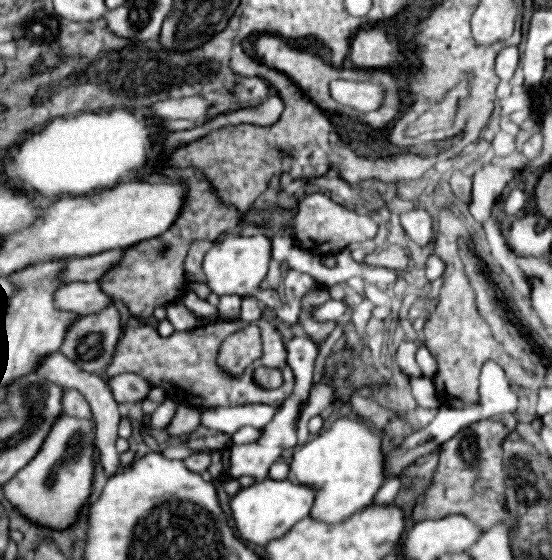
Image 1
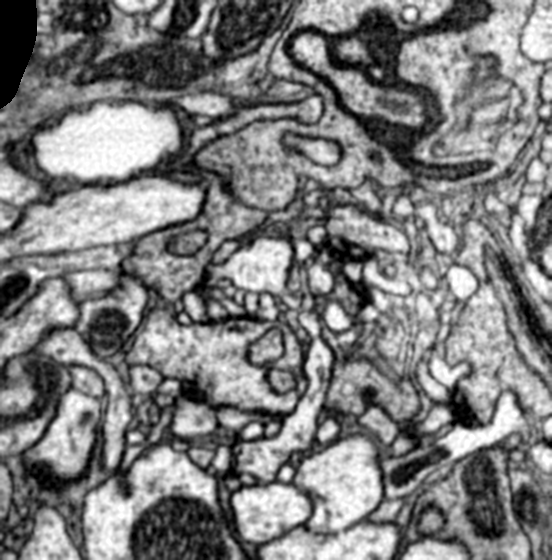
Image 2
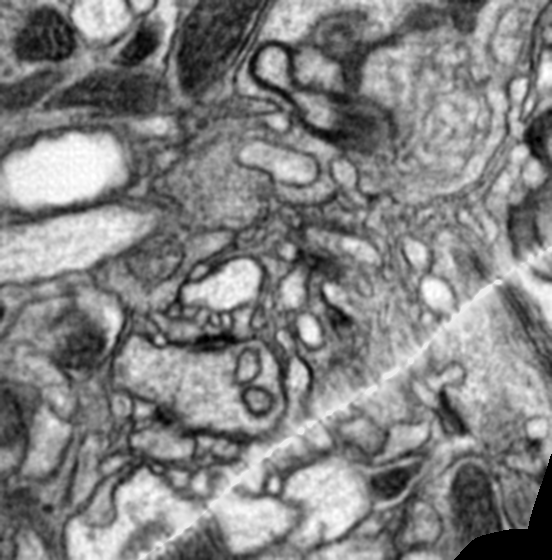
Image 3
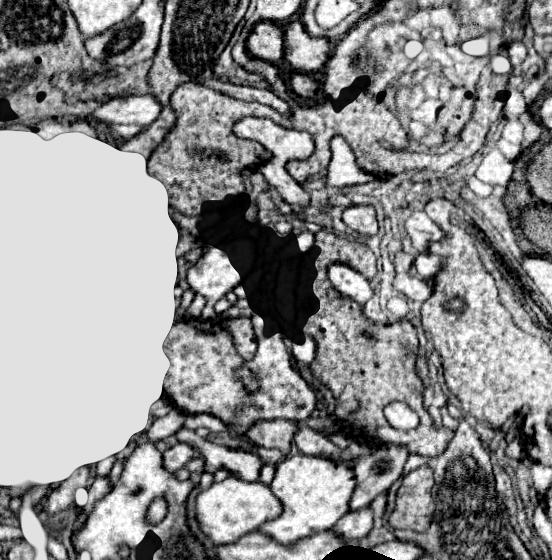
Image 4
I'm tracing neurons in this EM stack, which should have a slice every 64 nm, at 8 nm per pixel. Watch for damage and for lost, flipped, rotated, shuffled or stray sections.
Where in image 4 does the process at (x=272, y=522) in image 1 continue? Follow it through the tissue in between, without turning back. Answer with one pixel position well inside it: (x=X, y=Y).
(x=233, y=508)

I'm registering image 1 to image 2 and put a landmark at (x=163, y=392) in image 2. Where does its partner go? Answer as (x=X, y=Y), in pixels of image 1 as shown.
(x=148, y=401)

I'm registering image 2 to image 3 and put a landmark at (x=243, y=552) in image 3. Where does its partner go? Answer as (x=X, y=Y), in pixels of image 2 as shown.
(x=249, y=538)

